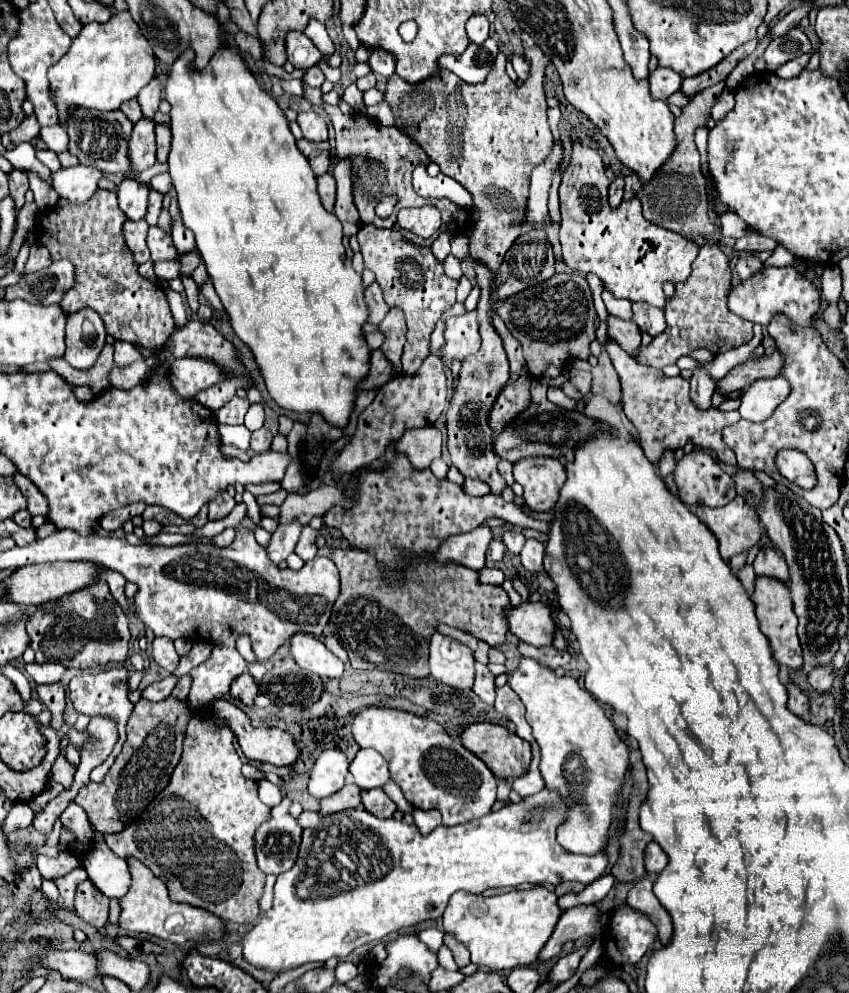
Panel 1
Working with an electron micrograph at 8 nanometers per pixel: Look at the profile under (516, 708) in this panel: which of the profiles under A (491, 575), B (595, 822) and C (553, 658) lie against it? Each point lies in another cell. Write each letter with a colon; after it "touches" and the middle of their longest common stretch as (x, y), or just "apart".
A: apart
B: touches (525, 710)
C: apart

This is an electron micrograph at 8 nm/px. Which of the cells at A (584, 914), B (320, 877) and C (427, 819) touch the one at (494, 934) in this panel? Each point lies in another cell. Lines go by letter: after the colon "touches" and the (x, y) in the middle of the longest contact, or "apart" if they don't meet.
A: touches (548, 938)
B: touches (454, 893)
C: apart

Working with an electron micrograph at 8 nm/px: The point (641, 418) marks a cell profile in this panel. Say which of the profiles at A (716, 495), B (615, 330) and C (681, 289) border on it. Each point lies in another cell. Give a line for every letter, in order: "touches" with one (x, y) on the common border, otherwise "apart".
A: touches (707, 450)
B: touches (622, 348)
C: touches (647, 365)

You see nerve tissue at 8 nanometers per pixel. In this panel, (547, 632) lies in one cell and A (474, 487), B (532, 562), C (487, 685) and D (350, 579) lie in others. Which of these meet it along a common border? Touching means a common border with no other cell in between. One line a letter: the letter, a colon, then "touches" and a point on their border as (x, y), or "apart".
A: apart
B: apart
C: apart
D: touches (507, 619)

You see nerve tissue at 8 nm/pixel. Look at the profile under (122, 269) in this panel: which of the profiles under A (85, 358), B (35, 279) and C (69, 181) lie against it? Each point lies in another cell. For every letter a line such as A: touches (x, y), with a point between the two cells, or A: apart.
A: touches (96, 313)
B: touches (73, 274)
C: touches (78, 203)

